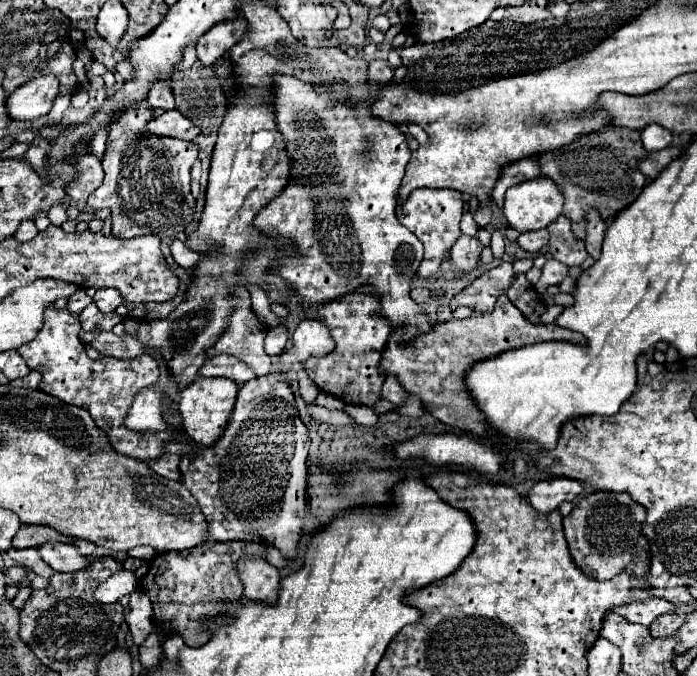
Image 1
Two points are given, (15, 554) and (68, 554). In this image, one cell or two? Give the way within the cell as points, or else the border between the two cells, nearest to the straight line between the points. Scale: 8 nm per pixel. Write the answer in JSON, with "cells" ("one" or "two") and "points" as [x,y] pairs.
{"cells":"two","points":[[36,549],[39,555],[41,555],[41,559],[48,563],[49,567],[55,572]]}

